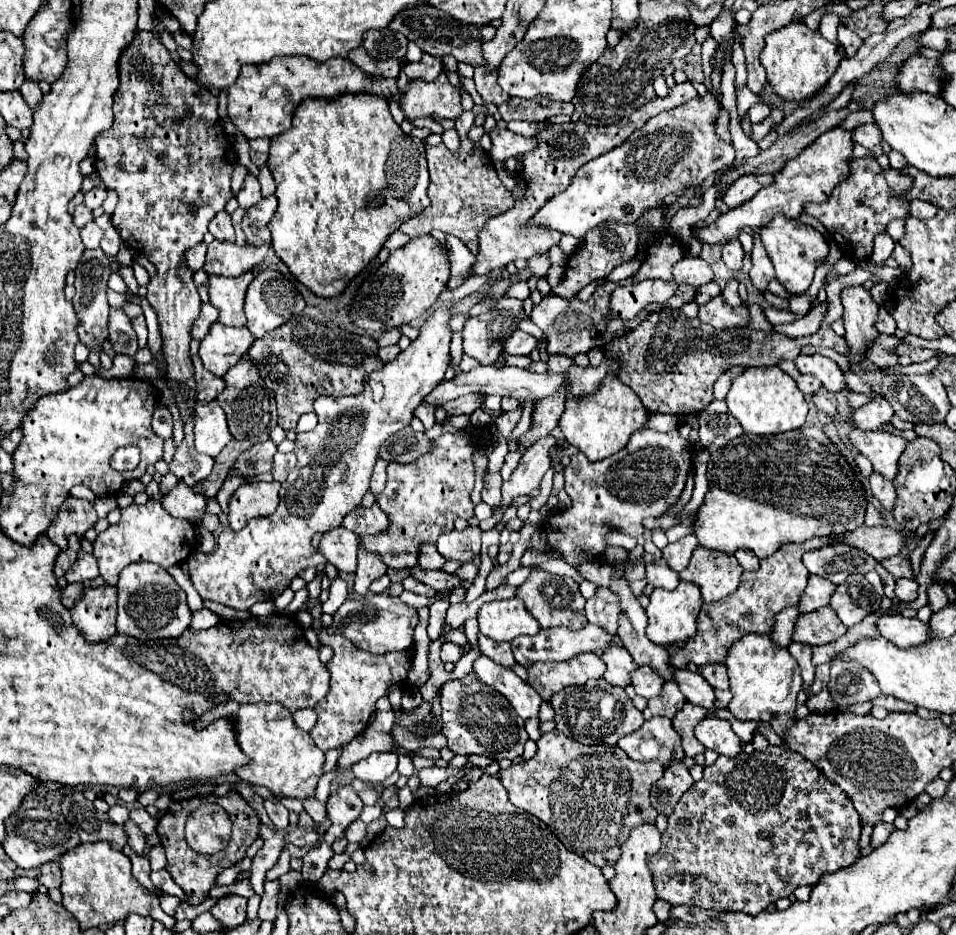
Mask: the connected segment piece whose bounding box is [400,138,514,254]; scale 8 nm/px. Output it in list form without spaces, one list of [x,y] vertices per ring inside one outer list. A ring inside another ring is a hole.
[[[464,138],[460,142],[458,152],[450,152],[444,144],[430,146],[424,142],[424,146],[430,172],[430,188],[428,188],[430,206],[418,216],[402,222],[400,230],[410,238],[430,234],[432,230],[442,230],[446,234],[458,236],[468,246],[468,250],[476,254],[478,228],[482,228],[482,224],[486,224],[486,220],[490,220],[492,216],[508,212],[514,206],[512,192],[506,190],[500,178],[496,176],[488,152],[472,144],[472,140]]]

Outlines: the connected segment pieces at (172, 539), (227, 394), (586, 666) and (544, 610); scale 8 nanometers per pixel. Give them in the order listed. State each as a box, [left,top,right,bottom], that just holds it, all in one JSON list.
[[94,500,196,586],[216,354,276,442],[528,654,606,700],[516,568,586,628]]

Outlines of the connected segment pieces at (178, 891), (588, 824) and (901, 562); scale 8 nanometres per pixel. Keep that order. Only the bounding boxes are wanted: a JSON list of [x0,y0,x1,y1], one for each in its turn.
[[150,869,186,901],[500,730,664,866],[880,556,912,578]]

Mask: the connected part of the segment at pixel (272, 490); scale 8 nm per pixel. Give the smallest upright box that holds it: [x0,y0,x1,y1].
[228,482,280,532]

